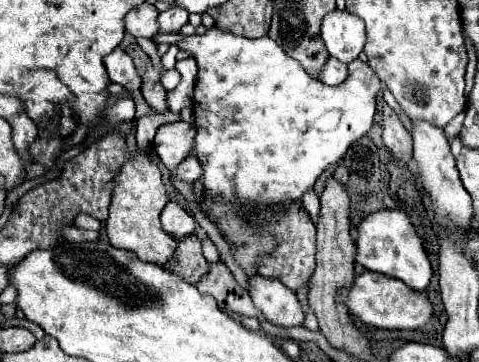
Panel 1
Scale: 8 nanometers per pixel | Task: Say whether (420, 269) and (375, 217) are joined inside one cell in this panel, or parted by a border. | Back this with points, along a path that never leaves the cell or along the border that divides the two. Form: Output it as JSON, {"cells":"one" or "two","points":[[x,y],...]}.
{"cells":"one","points":[[420,268]]}

